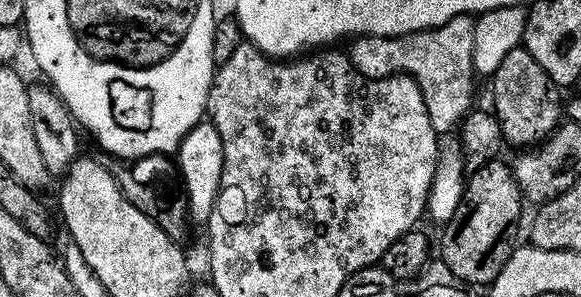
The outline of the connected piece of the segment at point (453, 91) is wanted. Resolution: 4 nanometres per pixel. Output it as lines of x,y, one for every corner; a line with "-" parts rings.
456,16
443,26
406,36
358,36
348,45
347,55
355,70
372,82
388,76
410,76
423,94
431,126
439,134
449,134
465,119
473,104
473,16

